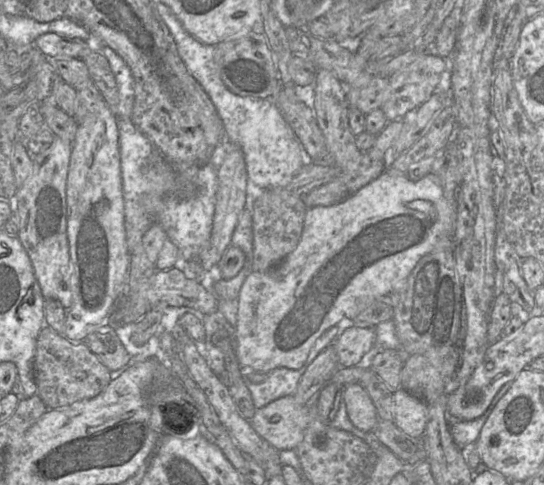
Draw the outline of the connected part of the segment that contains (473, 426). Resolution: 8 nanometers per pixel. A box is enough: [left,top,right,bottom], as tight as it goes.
[449,383,511,453]

